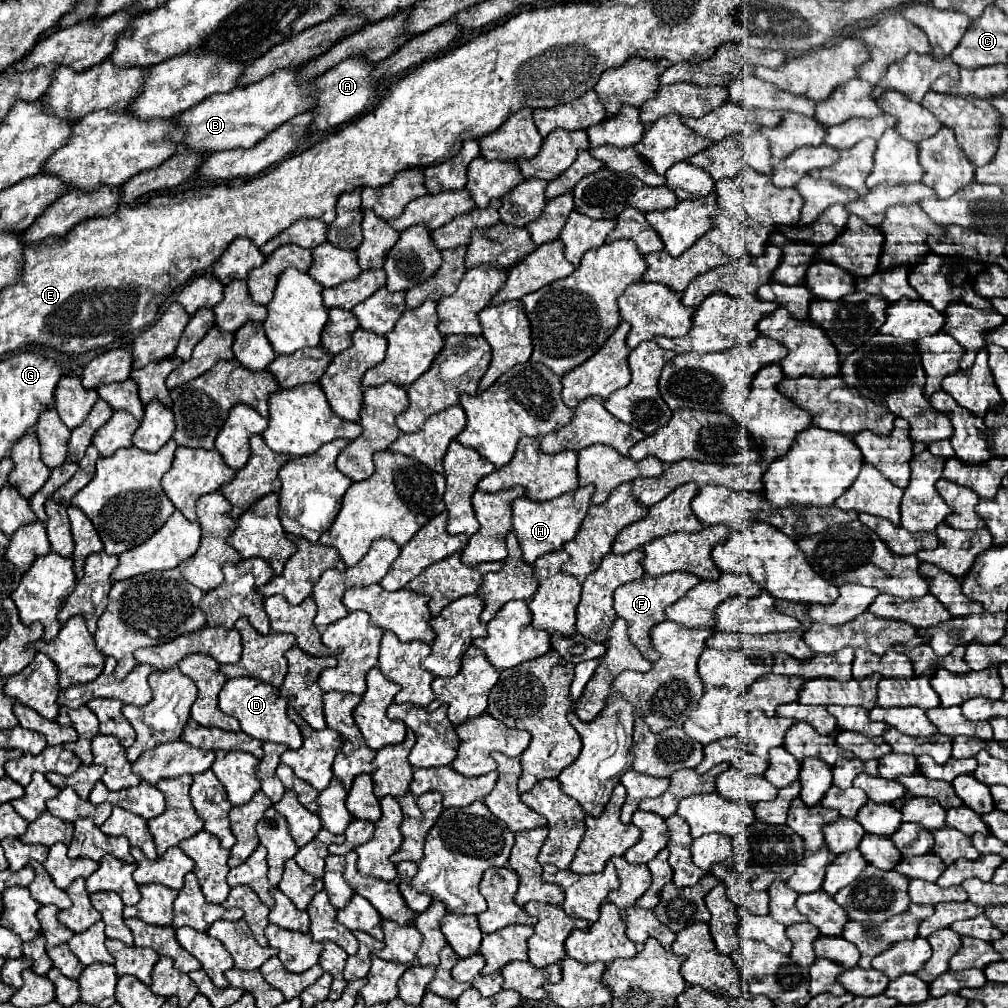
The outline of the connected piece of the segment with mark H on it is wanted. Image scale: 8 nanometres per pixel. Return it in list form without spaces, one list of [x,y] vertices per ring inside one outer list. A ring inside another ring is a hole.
[[[586,486],[586,488],[574,490],[572,494],[568,492],[568,494],[562,494],[554,500],[546,500],[546,502],[534,502],[528,496],[516,498],[512,502],[512,526],[514,526],[514,534],[520,542],[524,562],[532,564],[538,556],[552,552],[552,550],[560,550],[566,542],[576,538],[582,518],[588,514],[592,494],[594,494],[594,486]]]

